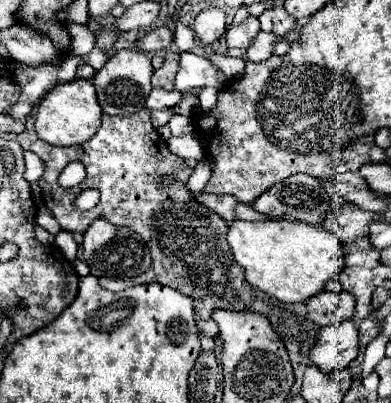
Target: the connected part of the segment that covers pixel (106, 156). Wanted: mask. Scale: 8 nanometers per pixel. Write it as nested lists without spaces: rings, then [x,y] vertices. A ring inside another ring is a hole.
[[[140,109],[130,117],[104,115],[98,133],[84,145],[64,149],[48,145],[46,141],[36,141],[30,151],[36,153],[44,163],[44,175],[38,181],[42,199],[62,229],[84,233],[96,217],[104,217],[112,225],[128,227],[146,239],[152,253],[152,267],[134,281],[102,287],[108,287],[110,291],[122,291],[142,283],[168,285],[192,297],[196,331],[198,335],[206,335],[210,339],[216,337],[216,325],[210,319],[214,309],[244,311],[254,301],[254,289],[244,279],[244,269],[240,269],[240,265],[236,265],[236,261],[232,261],[228,255],[230,247],[214,245],[206,249],[206,243],[228,243],[228,225],[224,225],[220,215],[200,205],[188,191],[184,183],[188,179],[188,165],[184,159],[168,153],[166,141],[150,123],[148,109]],[[74,159],[84,163],[86,179],[78,187],[64,189],[58,183],[58,175],[68,165],[68,161]],[[164,175],[174,177],[176,183],[160,185],[158,179]],[[84,189],[100,191],[100,203],[90,211],[78,211],[74,207],[74,197]]]

